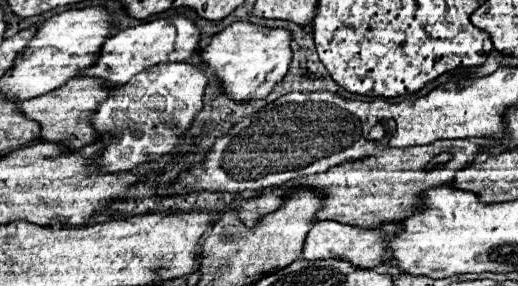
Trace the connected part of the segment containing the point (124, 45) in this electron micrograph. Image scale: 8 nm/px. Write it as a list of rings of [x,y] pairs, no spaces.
[[[185,16],[177,18],[155,18],[149,22],[141,22],[139,26],[119,30],[115,36],[107,38],[101,48],[101,58],[97,64],[85,68],[81,76],[95,76],[101,80],[101,86],[115,88],[125,84],[137,72],[151,68],[161,62],[185,62],[191,58],[199,44],[199,28]]]

